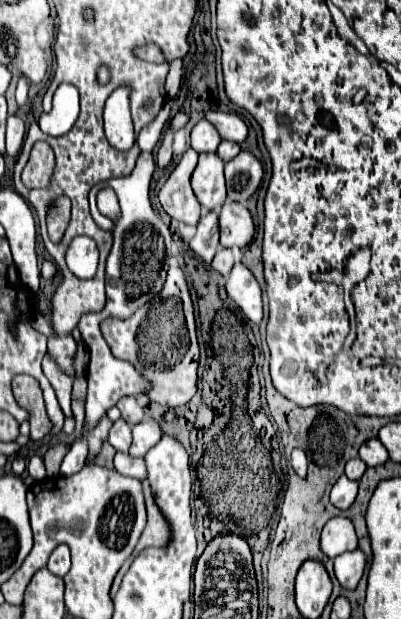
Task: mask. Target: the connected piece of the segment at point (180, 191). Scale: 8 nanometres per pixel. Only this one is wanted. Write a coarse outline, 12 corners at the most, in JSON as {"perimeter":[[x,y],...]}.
{"perimeter":[[188,149],[158,201],[176,221],[196,225],[200,203],[190,189],[198,153]]}

